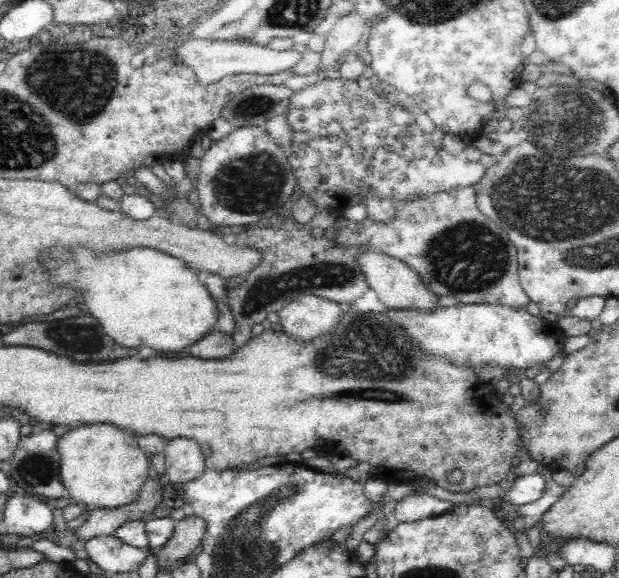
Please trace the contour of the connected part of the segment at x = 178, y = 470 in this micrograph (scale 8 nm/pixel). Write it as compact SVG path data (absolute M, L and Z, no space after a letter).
M188 438L169 440L164 447L166 474L175 485L198 478L206 470L204 453L199 444Z

